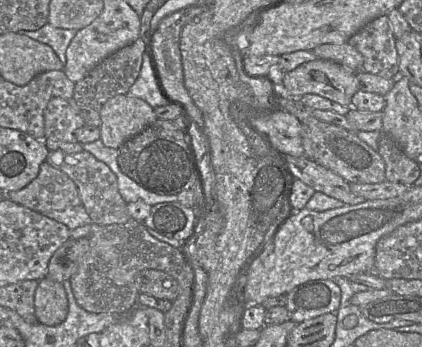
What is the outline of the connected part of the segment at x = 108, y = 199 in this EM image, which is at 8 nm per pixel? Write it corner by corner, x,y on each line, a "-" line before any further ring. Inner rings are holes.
55,150
49,151
46,161
64,172
75,183
82,205
94,224
101,226
122,224
131,219
127,210
128,203
119,193
116,175
92,154
87,151
68,154
62,150

